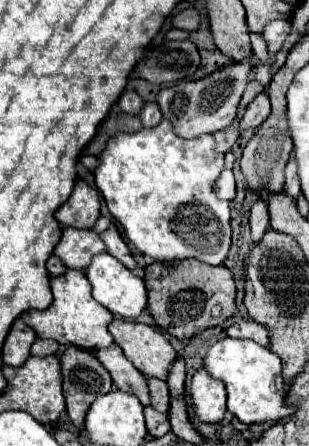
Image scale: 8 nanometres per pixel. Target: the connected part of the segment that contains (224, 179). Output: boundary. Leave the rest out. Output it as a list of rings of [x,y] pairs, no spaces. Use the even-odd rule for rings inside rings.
[[[228,168],[222,170],[222,174],[214,182],[214,192],[216,192],[216,196],[220,200],[234,200],[234,196],[236,196],[236,184],[234,184],[232,170],[228,170]]]

